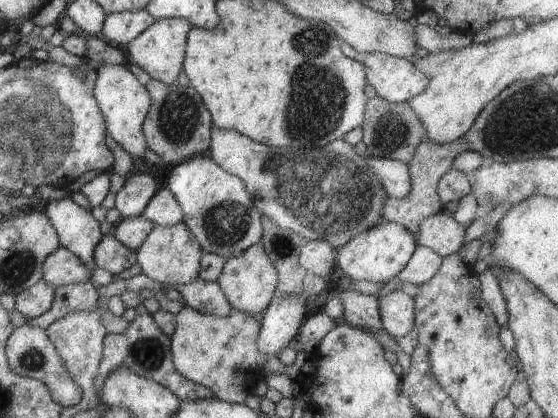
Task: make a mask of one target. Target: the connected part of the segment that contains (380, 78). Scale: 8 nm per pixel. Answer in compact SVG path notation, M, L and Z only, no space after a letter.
M344 42L339 47L346 58L362 64L366 84L374 88L376 97L386 102L405 102L426 88L427 76L416 70L411 60L384 53L359 53Z

